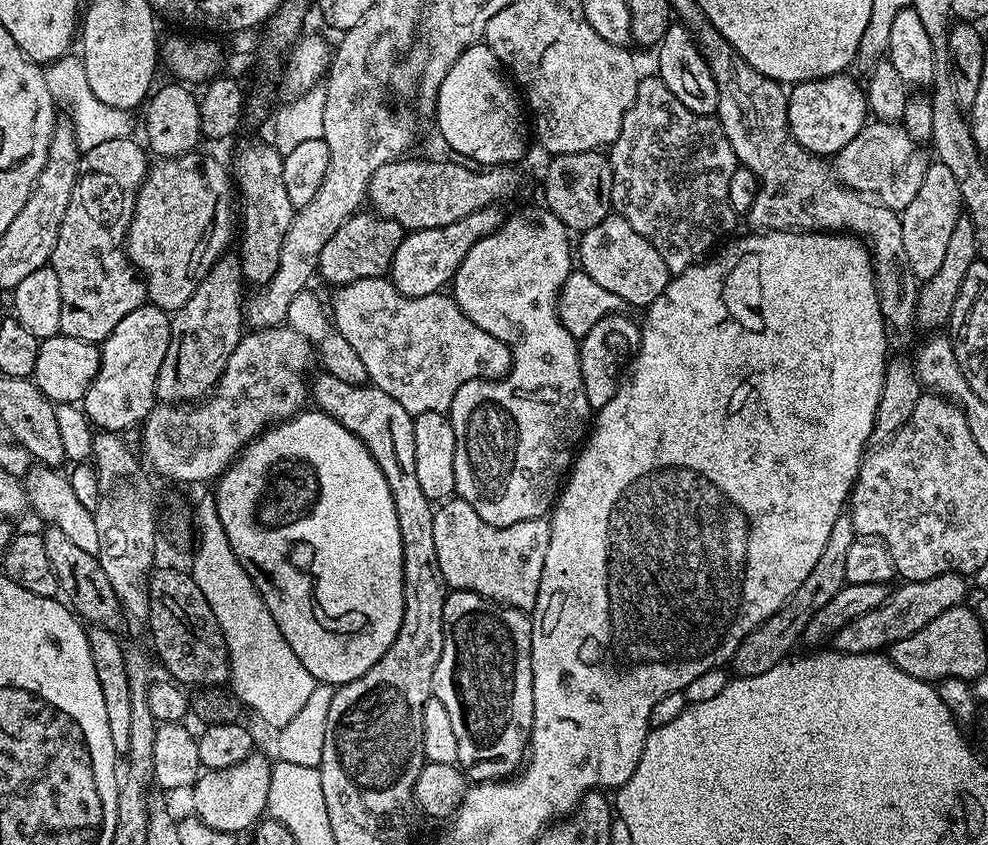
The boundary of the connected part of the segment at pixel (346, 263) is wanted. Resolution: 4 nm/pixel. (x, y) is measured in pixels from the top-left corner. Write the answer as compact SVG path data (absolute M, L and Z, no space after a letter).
M361 210L355 216L346 218L338 231L326 242L318 258L318 276L331 286L349 284L362 278L384 276L391 269L394 254L402 246L406 230L390 218L382 218L371 210Z

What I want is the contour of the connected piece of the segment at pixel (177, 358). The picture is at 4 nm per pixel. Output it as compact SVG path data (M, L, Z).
M225 254L216 260L187 302L171 313L170 350L166 350L162 370L158 370L157 401L165 404L199 402L216 387L222 370L226 370L226 362L230 362L230 354L234 354L234 346L238 346L246 332L244 288L246 281L239 255Z

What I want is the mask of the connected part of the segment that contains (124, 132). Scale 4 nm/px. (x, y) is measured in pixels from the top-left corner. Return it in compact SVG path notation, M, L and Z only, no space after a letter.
M69 54L61 56L59 60L52 61L44 68L46 87L50 90L52 100L57 109L68 111L67 119L72 125L76 141L81 150L99 146L102 142L110 142L113 138L126 138L132 136L132 112L118 110L118 106L106 106L90 90L90 82L86 79L86 66L79 55Z

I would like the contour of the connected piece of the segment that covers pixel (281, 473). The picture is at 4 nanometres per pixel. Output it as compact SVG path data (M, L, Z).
M305 410L291 420L283 420L281 424L264 429L244 447L232 465L215 481L214 487L216 517L220 519L222 530L226 530L226 538L230 538L230 550L234 550L238 562L242 562L242 570L250 574L258 594L266 602L266 610L274 614L274 622L278 622L282 638L286 638L286 642L290 642L290 650L298 654L298 662L302 662L302 666L306 666L306 670L310 670L313 678L321 684L339 686L354 682L354 678L362 678L362 674L366 674L366 670L370 670L370 666L374 666L374 662L390 650L402 626L404 613L404 559L402 530L398 530L398 510L394 510L394 498L390 494L390 486L386 486L386 474L382 474L370 450L366 450L363 442L346 426L325 412Z

